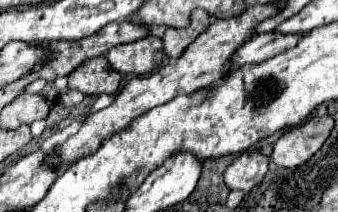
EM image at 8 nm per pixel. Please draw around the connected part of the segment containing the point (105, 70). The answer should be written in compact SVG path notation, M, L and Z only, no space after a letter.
M90 58L90 62L84 62L78 66L78 70L72 70L68 74L68 88L80 90L84 94L116 94L120 86L122 74L112 70L108 60L102 58Z

